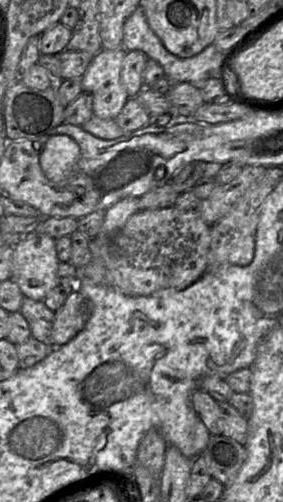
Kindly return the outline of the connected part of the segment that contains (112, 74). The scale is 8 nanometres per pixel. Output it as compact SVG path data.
M123 47L101 49L81 77L83 92L93 97L93 115L114 120L127 103L129 96L120 81L122 62L127 54Z

